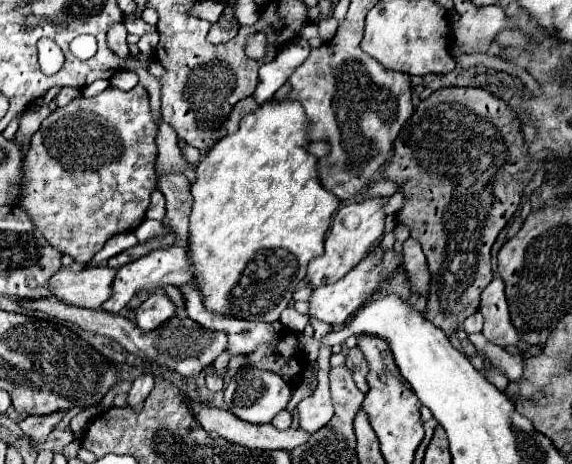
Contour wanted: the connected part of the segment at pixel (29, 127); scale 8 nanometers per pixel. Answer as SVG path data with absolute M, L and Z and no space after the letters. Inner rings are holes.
M45 104L37 112L27 112L23 116L23 130L17 130L17 142L23 142L35 134L35 130L41 126L41 122L51 114L51 108Z

